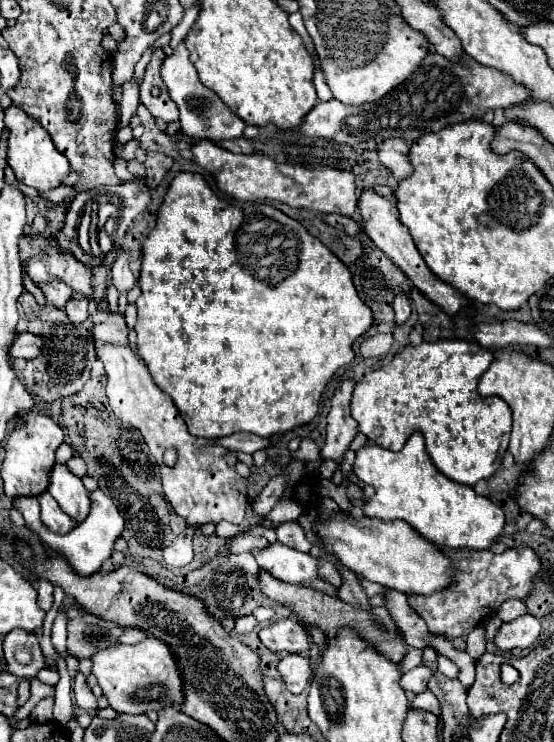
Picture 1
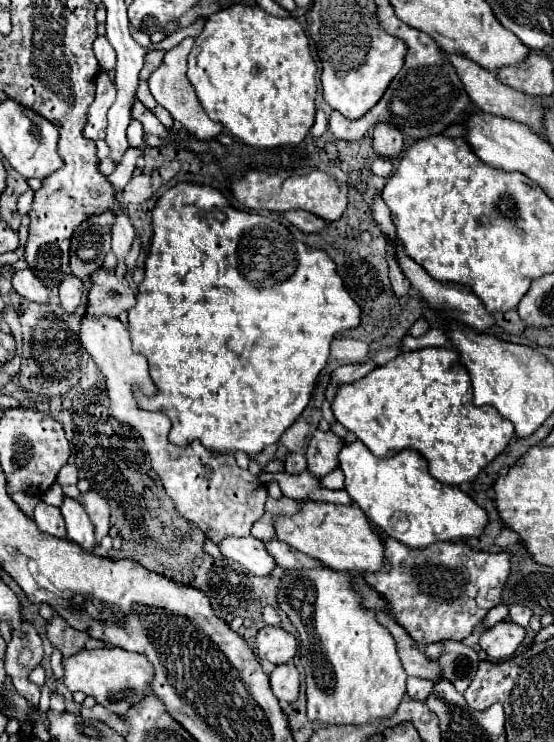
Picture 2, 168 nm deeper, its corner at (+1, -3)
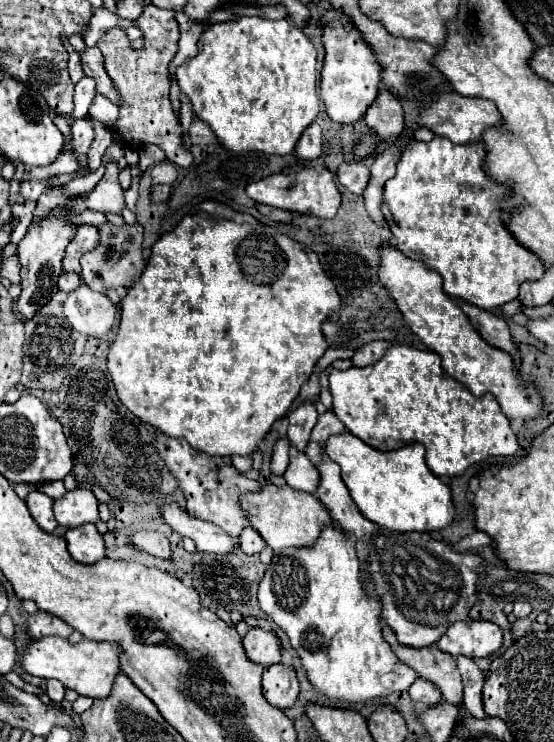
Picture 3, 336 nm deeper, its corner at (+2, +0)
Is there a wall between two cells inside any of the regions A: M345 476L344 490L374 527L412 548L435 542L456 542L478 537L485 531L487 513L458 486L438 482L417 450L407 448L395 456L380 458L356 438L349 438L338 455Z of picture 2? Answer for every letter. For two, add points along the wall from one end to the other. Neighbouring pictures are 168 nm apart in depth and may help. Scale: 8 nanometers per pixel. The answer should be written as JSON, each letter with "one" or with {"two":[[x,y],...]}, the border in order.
{"A":"one"}

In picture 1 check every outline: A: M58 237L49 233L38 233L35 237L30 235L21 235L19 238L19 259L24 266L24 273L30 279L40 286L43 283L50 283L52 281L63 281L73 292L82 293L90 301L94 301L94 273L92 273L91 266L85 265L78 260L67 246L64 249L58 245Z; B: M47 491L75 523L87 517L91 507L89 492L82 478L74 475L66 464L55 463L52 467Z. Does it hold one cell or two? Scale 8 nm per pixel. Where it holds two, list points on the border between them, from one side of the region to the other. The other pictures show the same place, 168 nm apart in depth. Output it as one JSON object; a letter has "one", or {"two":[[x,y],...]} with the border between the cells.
{"A":"one","B":"one"}

